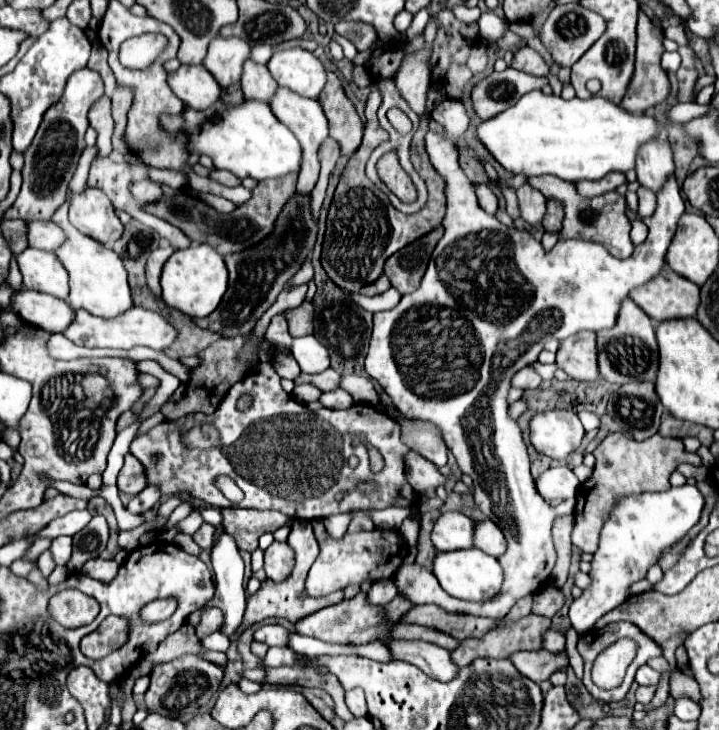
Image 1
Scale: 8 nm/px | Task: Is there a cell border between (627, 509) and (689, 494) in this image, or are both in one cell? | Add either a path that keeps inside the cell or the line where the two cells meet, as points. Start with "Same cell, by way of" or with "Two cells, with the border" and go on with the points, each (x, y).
Same cell, by way of (668, 497)

